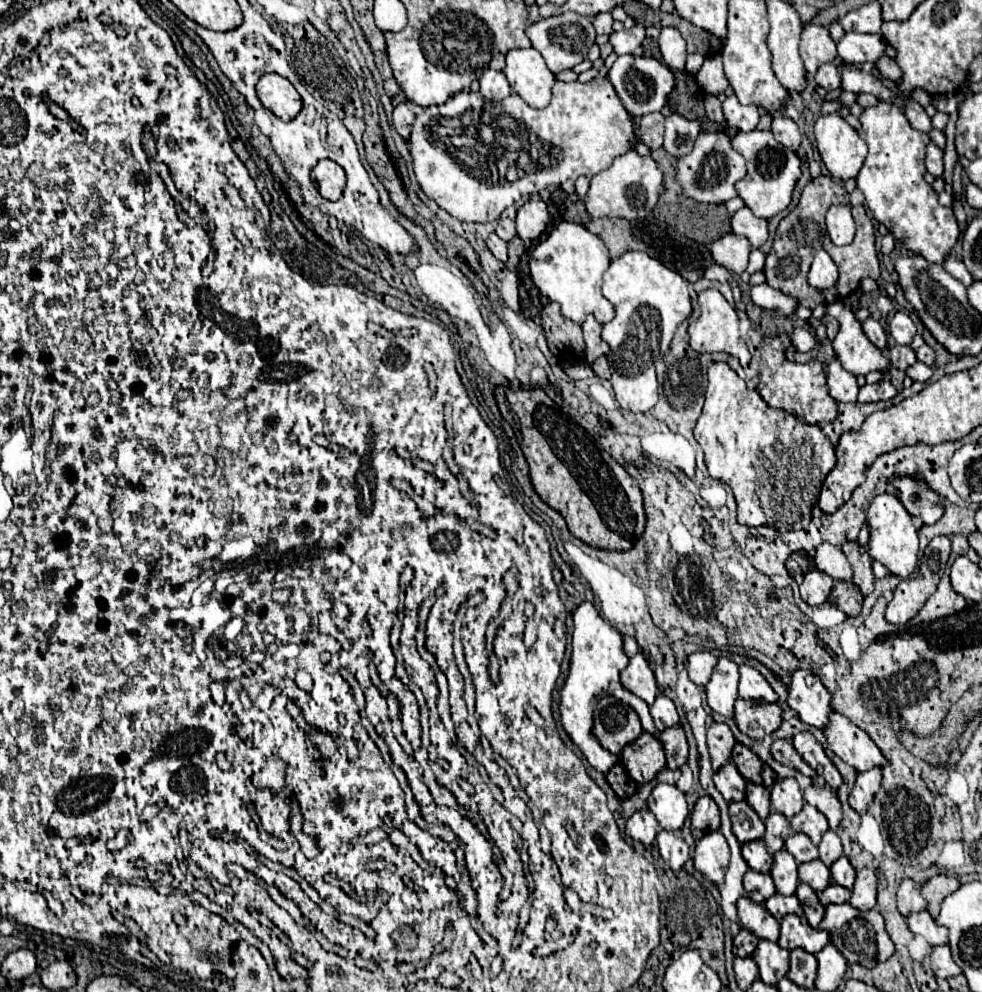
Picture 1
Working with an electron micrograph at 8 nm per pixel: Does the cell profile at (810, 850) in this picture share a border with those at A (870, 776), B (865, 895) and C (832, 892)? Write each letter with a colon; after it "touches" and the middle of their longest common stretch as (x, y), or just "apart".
A: apart
B: apart
C: apart

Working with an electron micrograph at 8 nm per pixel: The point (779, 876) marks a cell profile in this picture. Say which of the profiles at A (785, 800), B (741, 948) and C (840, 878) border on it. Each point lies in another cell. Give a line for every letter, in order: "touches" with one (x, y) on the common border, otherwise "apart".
A: apart
B: apart
C: apart

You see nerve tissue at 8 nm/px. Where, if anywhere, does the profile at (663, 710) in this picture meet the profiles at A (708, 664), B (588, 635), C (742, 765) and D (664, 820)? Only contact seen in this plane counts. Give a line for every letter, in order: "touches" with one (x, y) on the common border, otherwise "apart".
A: apart
B: touches (652, 719)
C: apart
D: apart

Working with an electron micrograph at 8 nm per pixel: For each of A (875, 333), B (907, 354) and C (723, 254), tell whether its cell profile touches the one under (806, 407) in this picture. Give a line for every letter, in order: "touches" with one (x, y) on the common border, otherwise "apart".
A: apart
B: apart
C: apart

